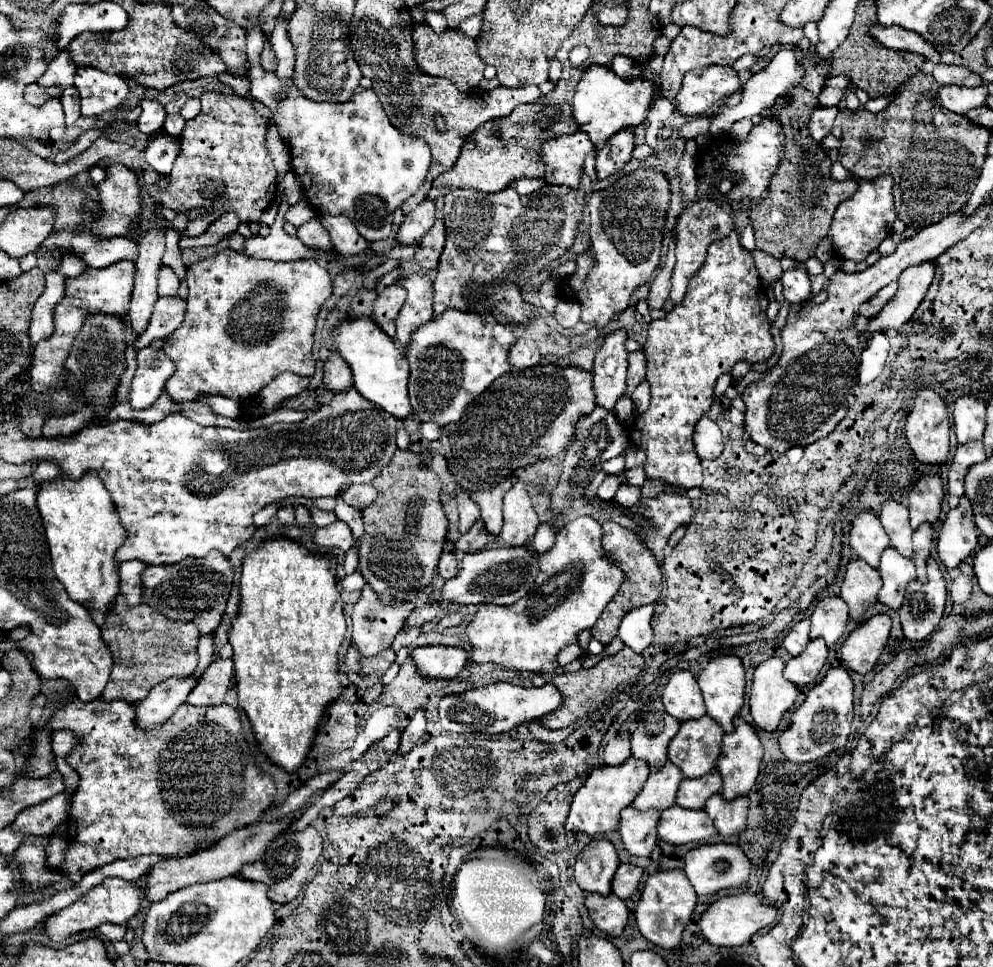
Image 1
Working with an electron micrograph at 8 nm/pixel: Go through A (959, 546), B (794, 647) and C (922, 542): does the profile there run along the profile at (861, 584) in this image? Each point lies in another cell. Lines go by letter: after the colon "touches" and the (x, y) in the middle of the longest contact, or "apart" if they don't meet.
A: apart
B: apart
C: apart

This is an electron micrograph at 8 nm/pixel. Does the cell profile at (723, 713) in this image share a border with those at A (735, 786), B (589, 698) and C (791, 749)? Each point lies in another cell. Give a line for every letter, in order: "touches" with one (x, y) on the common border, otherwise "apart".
A: touches (733, 725)
B: apart
C: apart

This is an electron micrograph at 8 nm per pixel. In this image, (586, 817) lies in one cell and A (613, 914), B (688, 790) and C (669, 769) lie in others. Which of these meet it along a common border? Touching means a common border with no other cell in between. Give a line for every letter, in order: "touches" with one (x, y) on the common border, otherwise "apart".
A: apart
B: apart
C: touches (641, 789)

